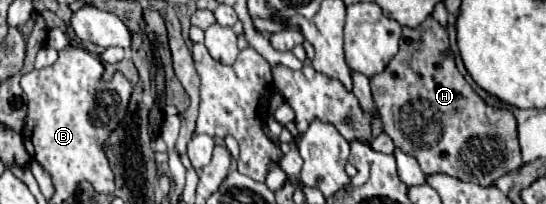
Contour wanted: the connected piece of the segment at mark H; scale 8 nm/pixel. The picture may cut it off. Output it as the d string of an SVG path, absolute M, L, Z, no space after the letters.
M428 16L416 28L404 28L398 54L380 74L370 76L370 88L384 124L384 132L396 142L402 152L418 160L424 174L444 172L466 182L490 186L502 174L510 174L522 166L514 114L506 108L488 106L472 90L472 86L456 68L454 54L450 52L448 32L432 16Z

